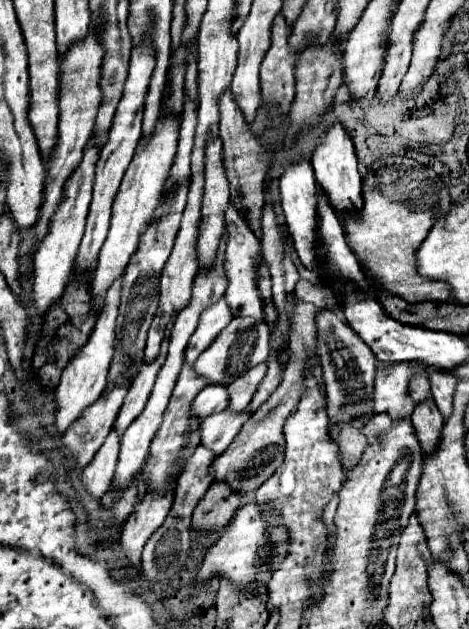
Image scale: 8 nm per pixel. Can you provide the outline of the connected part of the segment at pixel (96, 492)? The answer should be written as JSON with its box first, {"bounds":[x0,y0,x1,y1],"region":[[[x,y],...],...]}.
{"bounds":[83,430,121,498],"region":[[[111,430],[103,446],[97,450],[95,458],[83,472],[83,482],[95,498],[101,498],[111,484],[111,476],[115,474],[115,464],[119,458],[119,448],[121,448],[121,436],[115,430]]]}

